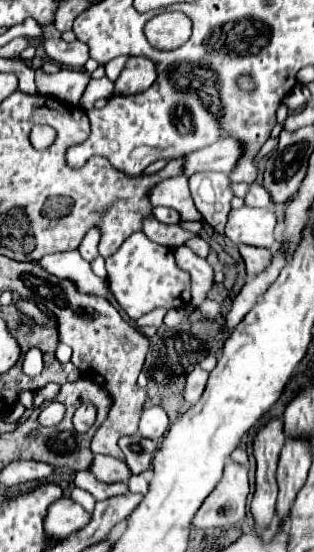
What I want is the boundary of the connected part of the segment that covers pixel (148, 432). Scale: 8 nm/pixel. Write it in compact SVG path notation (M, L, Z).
M147 407L141 415L137 433L151 441L159 441L169 427L169 417L161 407Z

